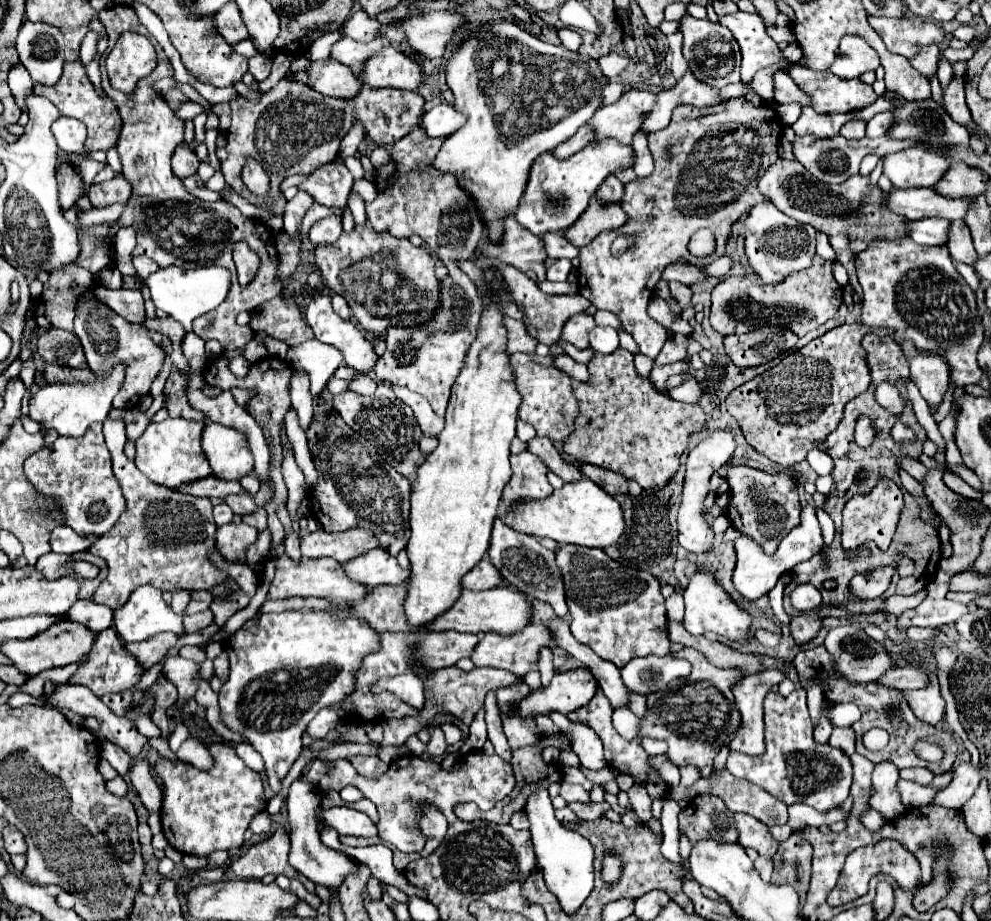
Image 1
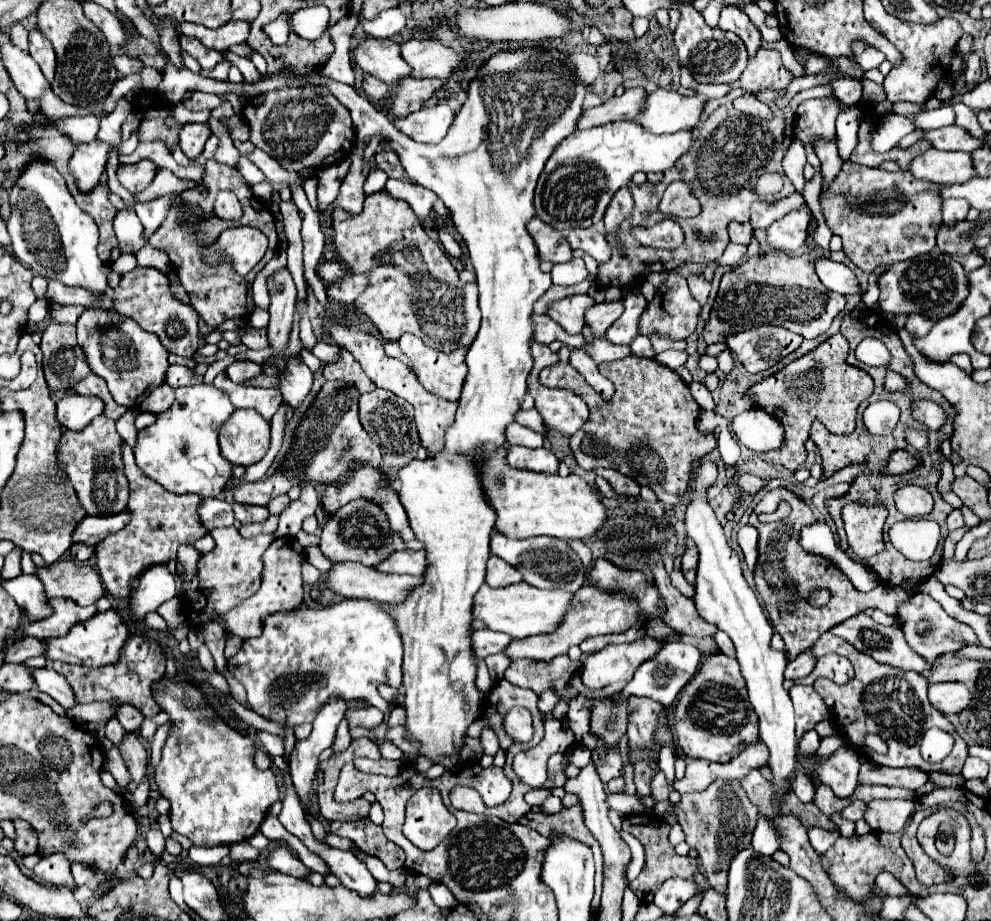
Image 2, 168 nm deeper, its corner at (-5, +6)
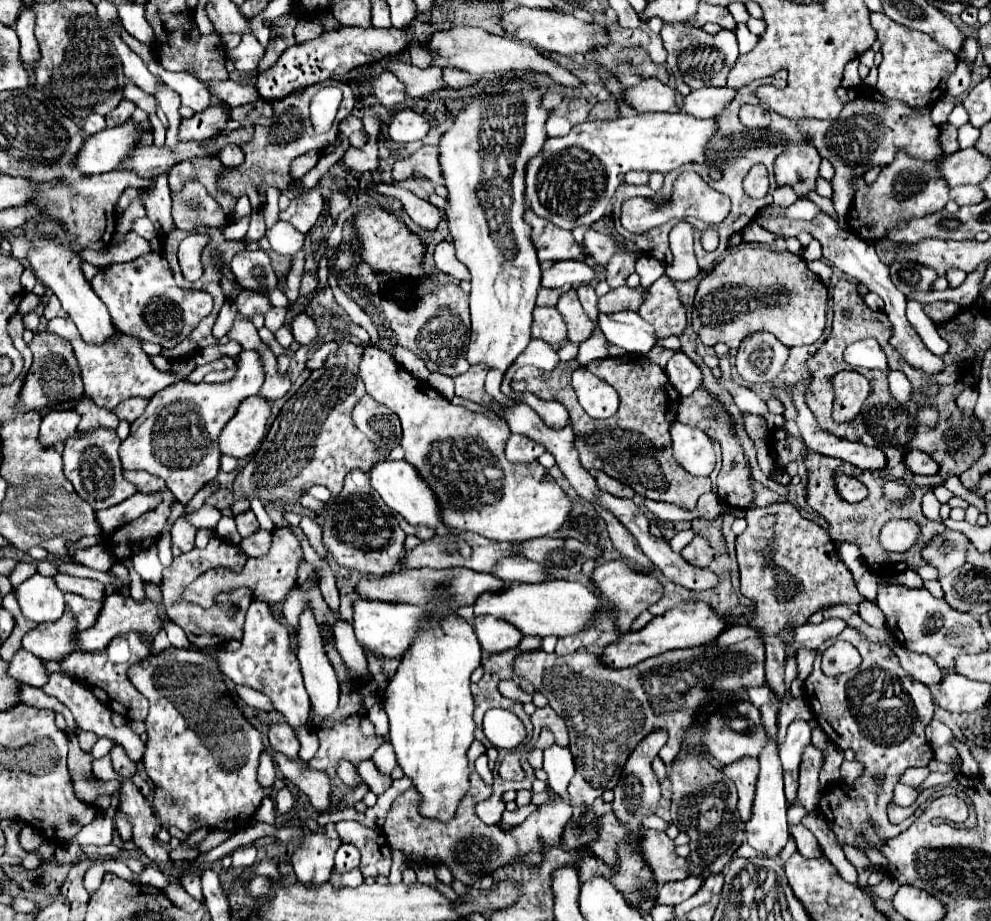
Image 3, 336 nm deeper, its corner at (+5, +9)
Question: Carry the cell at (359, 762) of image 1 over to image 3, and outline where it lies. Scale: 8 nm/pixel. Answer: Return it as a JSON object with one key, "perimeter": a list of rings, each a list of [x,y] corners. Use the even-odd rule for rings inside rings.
{"perimeter":[[[364,760],[364,762],[358,766],[358,774],[362,776],[362,780],[370,786],[370,790],[372,790],[376,796],[380,796],[382,792],[386,792],[386,790],[390,788],[390,784],[392,784],[392,778],[380,774],[380,772],[376,770],[376,766],[374,766],[372,760]]]}

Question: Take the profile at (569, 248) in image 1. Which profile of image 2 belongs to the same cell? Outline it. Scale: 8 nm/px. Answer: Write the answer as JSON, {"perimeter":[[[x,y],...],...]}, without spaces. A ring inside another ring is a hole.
{"perimeter":[[[596,227],[572,229],[566,237],[568,237],[568,243],[572,245],[572,249],[580,249],[580,251],[592,255],[598,263],[608,261],[610,255],[612,255],[610,245],[606,243],[604,235]]]}

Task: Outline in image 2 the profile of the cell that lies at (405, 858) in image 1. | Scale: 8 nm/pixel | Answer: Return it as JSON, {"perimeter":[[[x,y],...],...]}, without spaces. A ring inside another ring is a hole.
{"perimeter":[[[360,819],[352,823],[338,823],[330,825],[330,833],[352,839],[364,853],[376,855],[384,865],[386,861],[392,865],[402,867],[402,849],[398,849],[392,841],[386,839],[380,825],[374,825],[370,819]]]}

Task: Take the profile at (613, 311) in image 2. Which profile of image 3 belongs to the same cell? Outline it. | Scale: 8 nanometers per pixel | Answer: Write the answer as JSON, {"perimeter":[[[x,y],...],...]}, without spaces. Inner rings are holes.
{"perimeter":[[[616,288],[610,290],[606,296],[598,300],[600,312],[620,312],[620,310],[634,310],[638,312],[638,306],[642,306],[642,298],[646,298],[646,288]]]}

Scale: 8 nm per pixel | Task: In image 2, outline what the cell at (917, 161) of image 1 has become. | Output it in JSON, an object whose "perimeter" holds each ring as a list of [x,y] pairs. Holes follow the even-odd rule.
{"perimeter":[[[928,149],[920,157],[912,159],[912,165],[908,171],[924,181],[932,183],[964,183],[974,177],[972,169],[972,157],[970,153],[962,151],[938,151],[938,149]]]}

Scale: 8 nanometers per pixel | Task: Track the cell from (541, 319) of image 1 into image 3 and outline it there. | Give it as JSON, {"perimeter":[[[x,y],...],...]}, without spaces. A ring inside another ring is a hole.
{"perimeter":[[[570,290],[570,292],[562,294],[556,308],[562,312],[562,316],[564,316],[566,324],[568,324],[568,340],[570,342],[580,344],[580,342],[584,342],[584,340],[588,340],[592,336],[596,326],[586,316],[586,312],[584,312],[584,308],[582,308],[578,296],[576,296],[576,290]]]}

